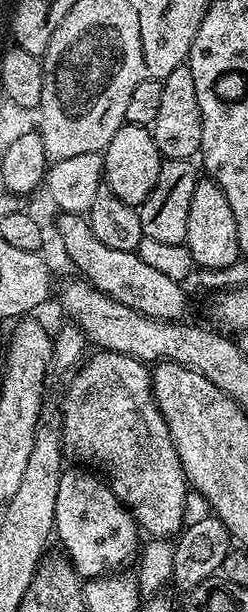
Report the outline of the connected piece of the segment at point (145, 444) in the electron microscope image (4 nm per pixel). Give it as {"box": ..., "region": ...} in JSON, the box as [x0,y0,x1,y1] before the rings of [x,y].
{"box":[58,349,190,540],"region":[[[100,349],[95,353],[97,355],[89,354],[83,360],[64,391],[64,404],[58,418],[64,450],[71,458],[73,455],[76,459],[92,459],[94,466],[105,467],[108,470],[107,482],[120,502],[132,512],[141,532],[153,539],[169,540],[184,523],[184,506],[190,484],[182,469],[178,449],[174,449],[170,429],[156,408],[149,368],[142,360],[117,351]]]}

